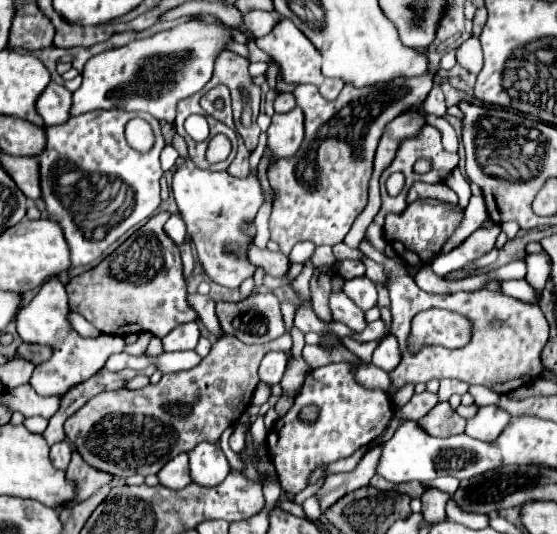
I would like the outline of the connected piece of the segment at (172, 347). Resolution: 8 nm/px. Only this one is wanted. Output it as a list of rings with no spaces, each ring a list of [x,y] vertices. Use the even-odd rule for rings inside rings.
[[[196,322],[182,324],[174,328],[170,334],[162,338],[162,350],[164,352],[176,352],[176,350],[194,350],[196,342],[200,338],[200,330]]]

